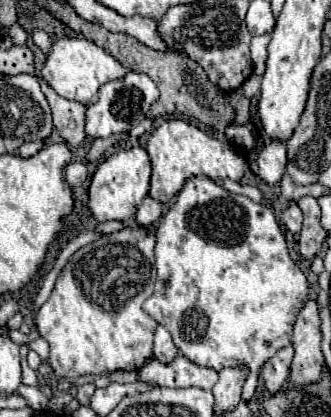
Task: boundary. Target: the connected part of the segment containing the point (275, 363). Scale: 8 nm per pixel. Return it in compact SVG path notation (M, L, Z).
M284 347L274 357L270 357L266 361L266 365L262 367L260 375L264 379L264 385L266 385L268 393L282 391L282 385L288 379L288 369L290 369L290 363L292 363L292 355L294 355L294 349Z

